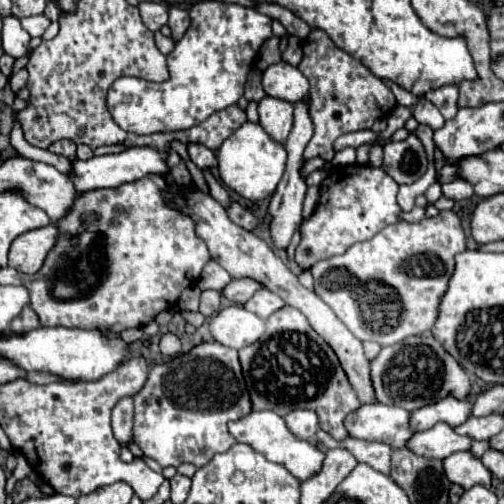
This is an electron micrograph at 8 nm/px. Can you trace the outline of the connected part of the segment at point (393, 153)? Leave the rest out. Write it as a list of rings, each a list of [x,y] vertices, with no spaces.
[[[411,134],[403,142],[385,142],[385,158],[383,170],[397,184],[413,184],[421,174],[425,174],[429,162],[421,142]]]

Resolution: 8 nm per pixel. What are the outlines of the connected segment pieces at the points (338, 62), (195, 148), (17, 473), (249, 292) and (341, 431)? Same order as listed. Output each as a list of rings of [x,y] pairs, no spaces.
[[[313,28],[311,34],[303,42],[303,60],[297,66],[311,84],[309,90],[309,116],[313,118],[313,138],[309,146],[305,146],[303,160],[321,156],[325,160],[323,170],[331,168],[331,160],[335,156],[333,142],[341,134],[367,130],[373,126],[377,118],[387,116],[395,106],[395,96],[391,88],[377,76],[373,76],[359,60],[355,60],[345,50],[337,48],[333,40],[319,28]]]
[[[189,144],[189,158],[201,168],[201,170],[209,170],[213,166],[217,166],[217,156],[213,150],[201,146],[201,144]]]
[[[18,454],[17,456],[17,465],[12,475],[6,481],[5,492],[7,495],[10,495],[14,490],[14,486],[19,479],[28,477],[29,474],[33,471],[33,468],[29,464],[28,460],[23,454]]]
[[[241,278],[241,280],[231,280],[223,290],[221,294],[231,300],[233,304],[245,304],[257,290],[261,288],[259,282],[251,280],[251,278]]]
[[[283,306],[267,318],[267,336],[261,336],[255,346],[255,350],[239,350],[239,362],[253,410],[271,410],[285,416],[291,410],[307,408],[317,412],[321,430],[337,440],[347,438],[343,420],[349,412],[359,408],[359,398],[353,386],[349,386],[347,374],[335,352],[309,326],[307,318],[297,308]]]

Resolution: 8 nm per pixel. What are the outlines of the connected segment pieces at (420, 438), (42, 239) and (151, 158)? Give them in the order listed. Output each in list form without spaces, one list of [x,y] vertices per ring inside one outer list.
[[[435,424],[431,430],[415,432],[413,438],[405,444],[405,448],[413,450],[413,454],[421,454],[425,458],[443,460],[457,450],[469,450],[471,438],[455,434],[455,430],[447,424]]]
[[[49,224],[17,236],[9,250],[9,266],[23,274],[35,274],[43,266],[49,250],[55,246],[57,234],[57,226]]]
[[[143,146],[143,148],[127,148],[121,154],[109,154],[109,156],[93,156],[89,160],[75,160],[71,164],[69,180],[73,182],[77,194],[97,188],[117,188],[125,182],[135,182],[147,174],[165,174],[167,168],[167,154],[159,152],[155,148]]]

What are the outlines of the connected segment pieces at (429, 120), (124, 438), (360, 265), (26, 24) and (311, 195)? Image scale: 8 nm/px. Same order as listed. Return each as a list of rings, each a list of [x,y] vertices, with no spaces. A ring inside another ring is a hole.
[[[421,98],[421,100],[413,106],[413,118],[415,118],[419,124],[431,126],[433,130],[439,130],[439,128],[445,124],[445,118],[441,116],[441,112],[439,112],[427,98]]]
[[[123,398],[113,408],[113,432],[121,446],[133,442],[133,398]]]
[[[441,210],[435,218],[423,218],[417,224],[391,224],[377,232],[371,240],[353,244],[345,254],[331,256],[311,268],[315,278],[315,292],[337,314],[337,318],[359,338],[371,340],[379,346],[397,344],[409,336],[431,330],[437,320],[437,306],[447,290],[449,278],[455,270],[453,256],[465,250],[465,234],[461,220],[453,210]]]
[[[39,14],[39,16],[29,16],[29,18],[21,18],[21,26],[31,34],[31,36],[43,36],[43,32],[49,26],[49,20]]]
[[[319,186],[308,187],[303,204],[302,219],[308,218],[312,214],[319,202],[319,196]]]

